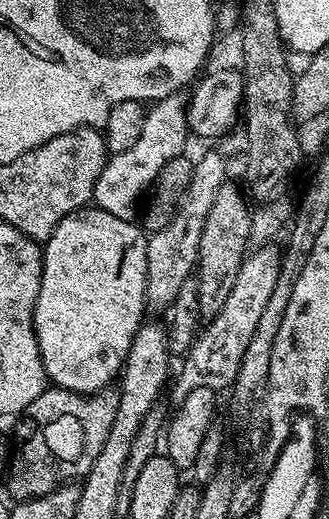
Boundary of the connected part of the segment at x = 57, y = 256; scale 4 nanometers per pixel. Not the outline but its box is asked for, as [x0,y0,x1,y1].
[34,207,148,395]

